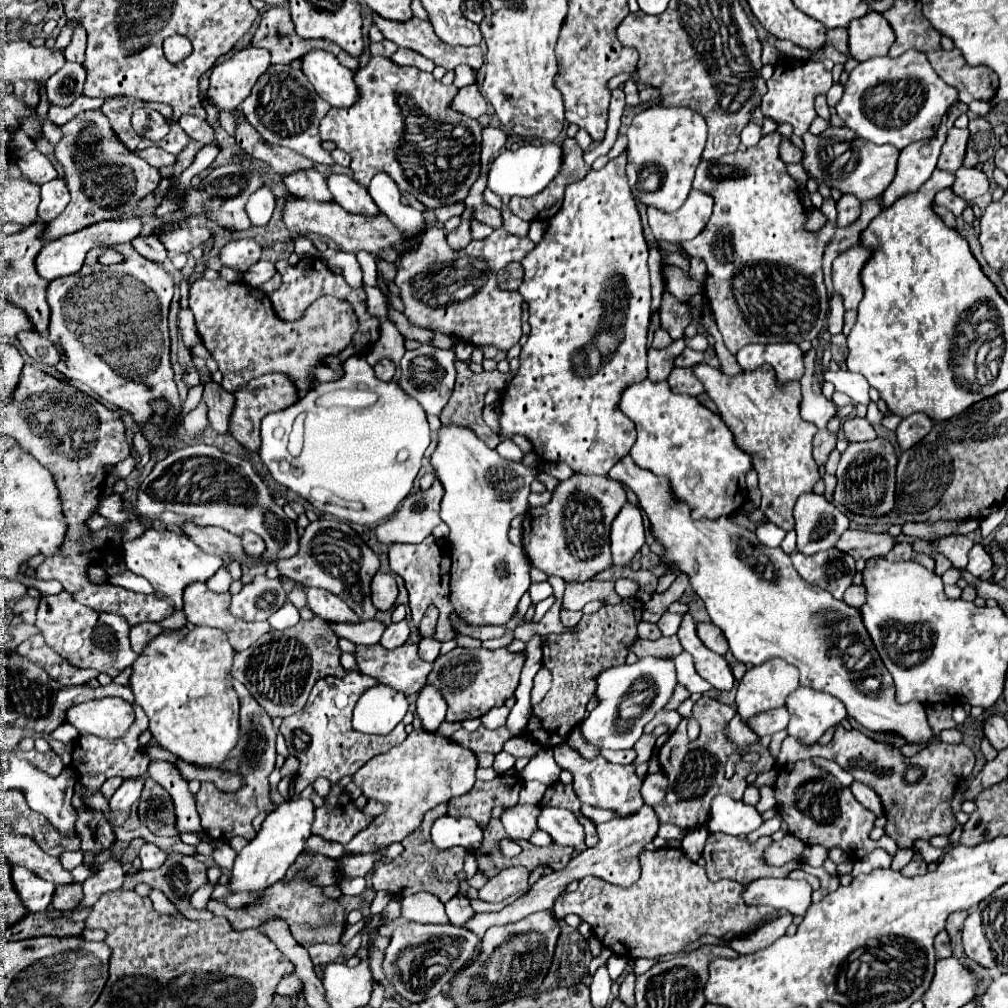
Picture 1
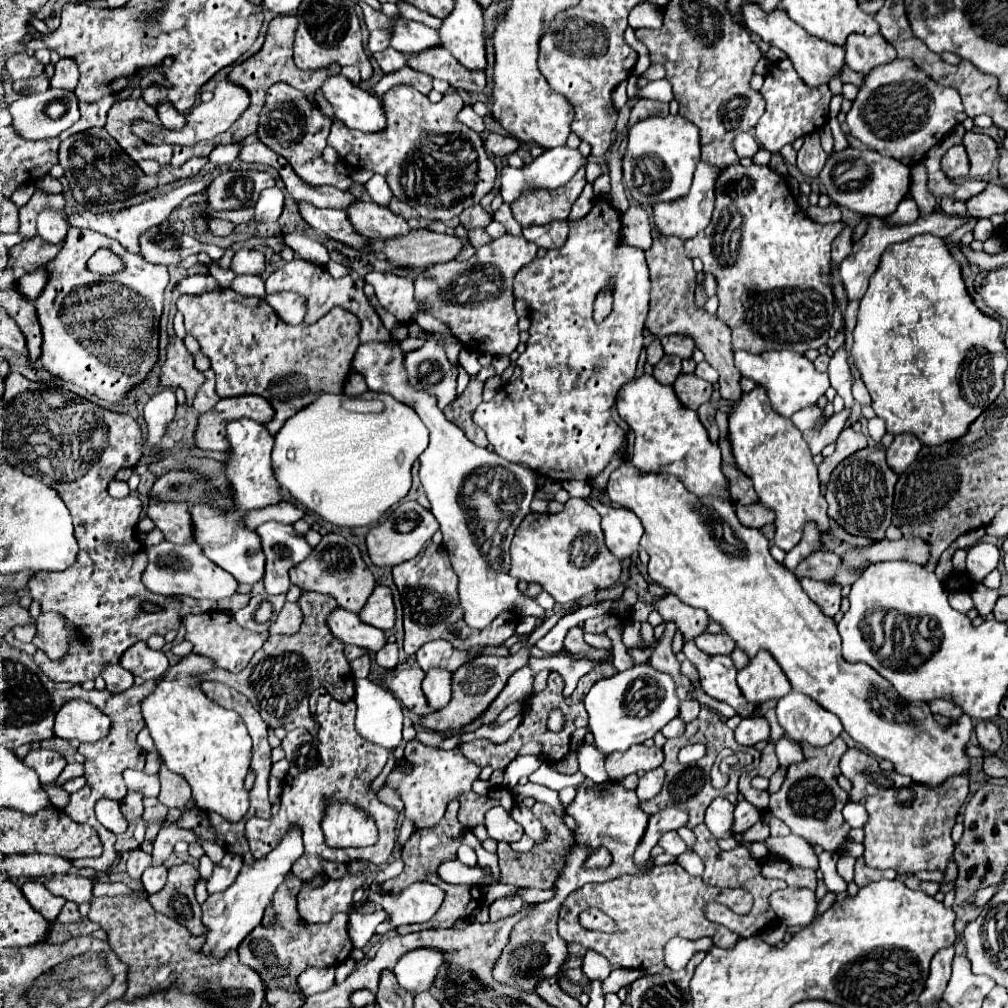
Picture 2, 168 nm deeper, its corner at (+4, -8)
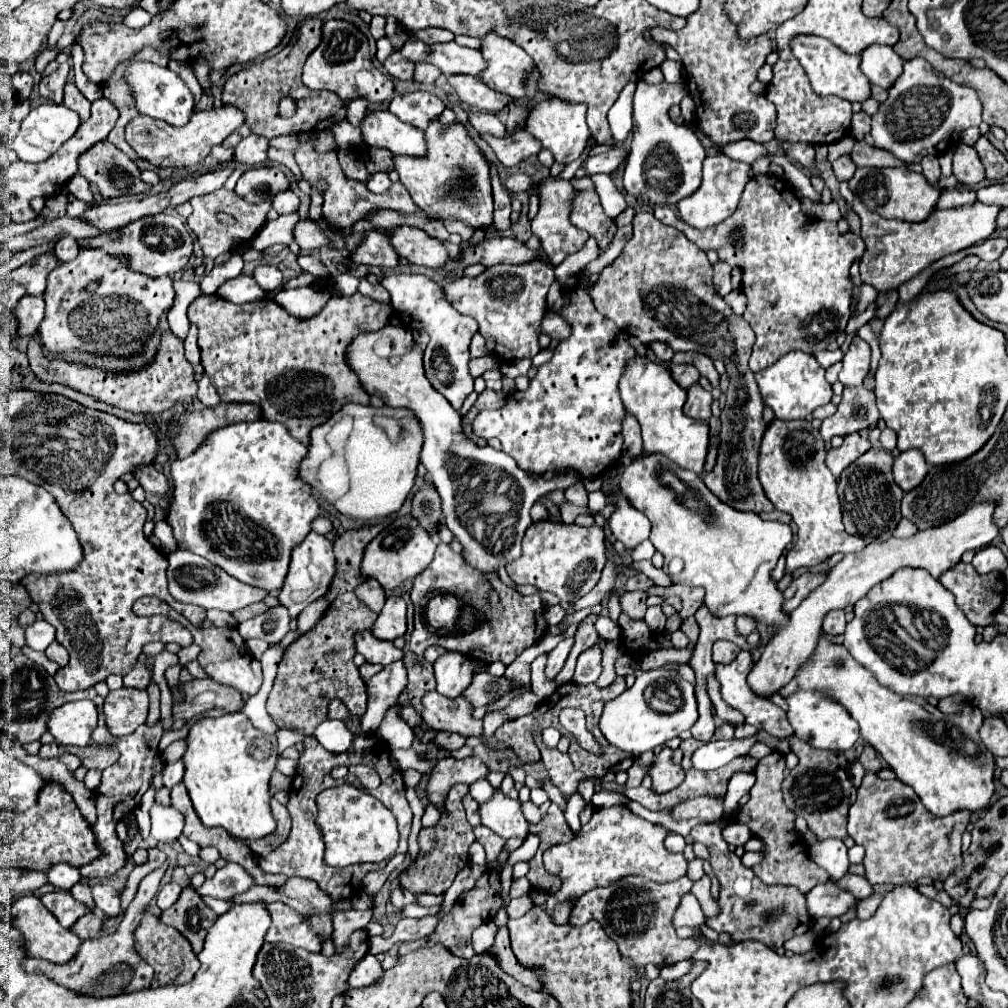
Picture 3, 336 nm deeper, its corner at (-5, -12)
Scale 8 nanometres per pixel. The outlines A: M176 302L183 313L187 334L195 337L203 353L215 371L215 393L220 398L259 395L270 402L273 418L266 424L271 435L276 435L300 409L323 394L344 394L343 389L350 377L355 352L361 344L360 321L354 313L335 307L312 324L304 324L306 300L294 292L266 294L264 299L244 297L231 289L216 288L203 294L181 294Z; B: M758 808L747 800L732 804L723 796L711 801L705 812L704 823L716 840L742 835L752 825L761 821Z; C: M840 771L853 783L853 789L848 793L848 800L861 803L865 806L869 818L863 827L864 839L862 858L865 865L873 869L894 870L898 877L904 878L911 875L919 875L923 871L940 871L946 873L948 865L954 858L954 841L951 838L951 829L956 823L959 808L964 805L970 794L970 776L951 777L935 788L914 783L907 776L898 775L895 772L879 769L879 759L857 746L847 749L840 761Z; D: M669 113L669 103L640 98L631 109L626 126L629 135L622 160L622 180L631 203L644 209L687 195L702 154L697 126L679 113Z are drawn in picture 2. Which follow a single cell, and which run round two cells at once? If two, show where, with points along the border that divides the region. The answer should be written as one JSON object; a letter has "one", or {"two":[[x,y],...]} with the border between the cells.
{"A":{"two":[[264,297],[264,300],[285,322],[289,324],[303,322]]},"B":{"two":[[736,804],[733,810],[732,831],[738,834]]},"C":"one","D":{"two":[[669,114],[665,116],[652,115],[642,118],[628,132]]}}

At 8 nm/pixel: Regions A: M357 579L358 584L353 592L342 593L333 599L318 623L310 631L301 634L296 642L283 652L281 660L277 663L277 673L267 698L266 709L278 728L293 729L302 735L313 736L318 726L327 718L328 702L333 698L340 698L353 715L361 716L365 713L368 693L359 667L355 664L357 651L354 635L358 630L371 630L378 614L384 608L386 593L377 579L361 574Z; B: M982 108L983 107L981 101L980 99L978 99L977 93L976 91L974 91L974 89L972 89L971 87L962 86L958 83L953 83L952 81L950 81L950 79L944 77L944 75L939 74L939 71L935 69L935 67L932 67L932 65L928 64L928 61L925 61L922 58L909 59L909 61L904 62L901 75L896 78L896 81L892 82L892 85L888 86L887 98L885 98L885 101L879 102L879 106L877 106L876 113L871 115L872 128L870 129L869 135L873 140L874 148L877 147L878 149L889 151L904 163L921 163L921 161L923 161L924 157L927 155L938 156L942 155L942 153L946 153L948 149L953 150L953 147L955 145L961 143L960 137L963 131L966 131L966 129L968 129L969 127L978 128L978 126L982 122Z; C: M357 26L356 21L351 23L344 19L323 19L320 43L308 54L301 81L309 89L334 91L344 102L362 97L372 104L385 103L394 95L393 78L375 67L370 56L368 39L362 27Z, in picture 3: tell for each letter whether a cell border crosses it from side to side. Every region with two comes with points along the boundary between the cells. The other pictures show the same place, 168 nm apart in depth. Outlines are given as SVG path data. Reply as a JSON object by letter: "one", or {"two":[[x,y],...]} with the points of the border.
{"A":{"two":[[353,591],[363,604],[377,614]]},"B":"one","C":"one"}

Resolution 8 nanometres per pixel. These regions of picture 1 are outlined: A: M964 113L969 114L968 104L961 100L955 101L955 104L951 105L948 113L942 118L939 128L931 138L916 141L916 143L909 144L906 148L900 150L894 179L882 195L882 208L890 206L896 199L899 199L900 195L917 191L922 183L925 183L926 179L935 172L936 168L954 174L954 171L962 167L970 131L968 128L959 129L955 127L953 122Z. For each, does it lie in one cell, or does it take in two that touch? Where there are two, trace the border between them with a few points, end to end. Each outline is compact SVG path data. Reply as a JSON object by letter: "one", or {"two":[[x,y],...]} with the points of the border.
{"A":{"two":[[953,125],[945,136],[935,165],[936,167]]}}

